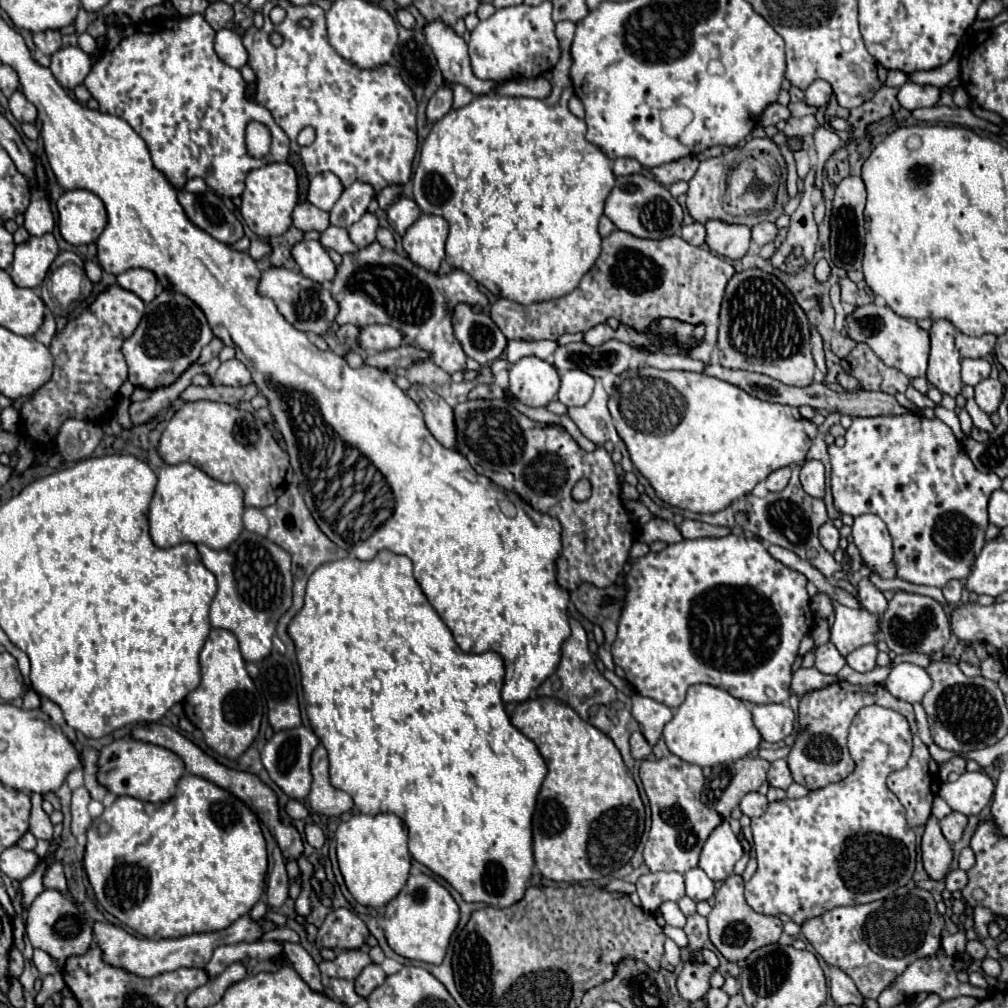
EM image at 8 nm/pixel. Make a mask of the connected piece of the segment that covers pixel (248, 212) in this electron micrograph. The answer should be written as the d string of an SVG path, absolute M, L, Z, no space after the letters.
M274 162L258 170L252 170L246 176L240 214L254 234L258 234L260 238L270 238L270 236L284 234L290 228L292 224L290 216L296 206L296 200L298 200L298 184L296 184L294 168L286 162Z

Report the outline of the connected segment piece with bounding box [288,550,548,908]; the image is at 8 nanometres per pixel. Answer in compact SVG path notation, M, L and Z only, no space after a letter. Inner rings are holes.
M382 550L370 562L358 558L344 558L324 564L314 570L306 586L306 600L302 610L288 624L288 634L296 644L298 666L302 674L302 688L306 700L306 712L314 734L320 738L330 758L330 782L338 790L352 796L356 808L362 814L396 814L408 828L408 850L414 860L430 868L436 876L444 878L452 888L460 892L466 902L482 902L492 908L508 908L524 898L528 882L532 878L534 850L532 850L532 814L536 808L536 796L548 774L546 762L540 756L536 744L528 740L518 728L512 726L510 716L504 710L500 696L504 684L504 662L496 652L466 654L462 652L448 626L436 614L426 600L416 578L412 576L412 562L406 556Z

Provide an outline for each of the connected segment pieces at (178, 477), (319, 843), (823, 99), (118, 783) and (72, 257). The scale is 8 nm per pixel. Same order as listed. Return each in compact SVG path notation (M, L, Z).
M190 462L176 466L164 464L158 472L158 484L148 512L150 536L158 548L172 548L182 542L192 542L206 544L214 550L224 550L244 528L242 514L244 504L240 486L218 482Z
M307 824L304 832L306 834L306 841L314 848L321 848L325 843L325 835L322 829L316 824Z
M816 80L816 82L812 82L810 86L808 86L808 90L806 90L806 102L810 104L810 106L816 106L816 108L820 108L820 106L824 106L830 98L832 98L832 86L826 82L826 80Z
M120 738L106 744L98 756L98 784L116 796L132 796L144 802L166 802L176 794L176 784L184 774L184 762L172 750L136 738Z
M60 252L60 254L58 254L58 258L56 258L51 265L50 270L54 271L57 268L60 268L62 264L68 264L68 262L74 262L74 264L84 264L84 260L82 260L78 254L74 254L74 252Z

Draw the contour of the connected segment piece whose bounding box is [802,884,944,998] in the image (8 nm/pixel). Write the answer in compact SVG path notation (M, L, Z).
M908 884L894 892L894 898L870 904L842 906L816 916L802 926L802 934L826 964L844 970L864 998L878 994L892 984L908 964L938 952L944 918L936 912L936 902L928 890Z

